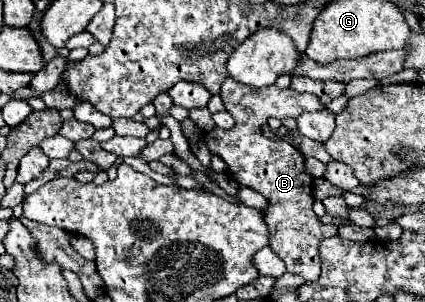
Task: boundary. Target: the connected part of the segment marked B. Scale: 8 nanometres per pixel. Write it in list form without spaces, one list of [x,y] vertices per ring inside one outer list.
[[[231,78],[223,82],[219,96],[225,102],[225,110],[235,118],[235,126],[231,130],[215,128],[205,132],[203,138],[209,150],[225,160],[227,172],[235,182],[249,186],[267,198],[269,206],[265,210],[265,222],[269,224],[271,232],[271,250],[285,262],[287,272],[303,276],[305,282],[319,280],[321,262],[317,248],[323,238],[337,236],[337,226],[323,224],[313,212],[313,178],[305,172],[303,154],[285,140],[265,138],[261,134],[261,126],[267,123],[267,118],[297,119],[301,112],[319,110],[325,106],[313,94],[299,94],[291,88],[279,90],[275,84],[253,90],[243,88],[243,84],[235,84]]]

